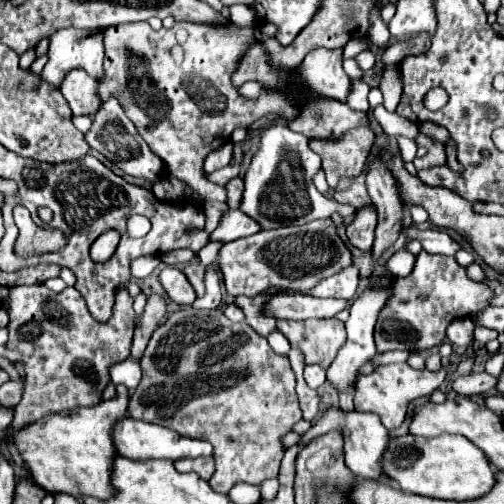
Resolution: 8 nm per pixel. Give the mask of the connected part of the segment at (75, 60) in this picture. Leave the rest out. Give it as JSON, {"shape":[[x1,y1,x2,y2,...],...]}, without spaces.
{"shape":[[58,30,54,36,50,36,47,56,41,77,54,86,60,87,65,74,75,68,82,68,100,80,104,72,102,30]]}

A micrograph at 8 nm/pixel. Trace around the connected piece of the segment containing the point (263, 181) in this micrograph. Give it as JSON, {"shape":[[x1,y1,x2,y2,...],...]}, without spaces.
{"shape":[[268,126,260,132,260,148,254,154,248,172,244,176,246,188,240,210,260,222,264,230,308,224,316,218,330,218,334,212,342,216,352,216,356,208,338,204,322,196,312,178,320,170,320,156,308,148,308,138,304,134,292,132,288,126]]}

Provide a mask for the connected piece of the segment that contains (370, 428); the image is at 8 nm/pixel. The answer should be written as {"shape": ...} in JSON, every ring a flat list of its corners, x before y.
{"shape":[[330,408,318,422,302,435,300,446,308,444,312,438,326,434,330,430,340,430,344,436,344,452,346,452,346,466,354,472,356,478,362,480,378,480,378,482,390,482,390,478,382,472,382,456,390,444,388,430,382,426,378,416,374,414,362,414,362,412,342,412]]}

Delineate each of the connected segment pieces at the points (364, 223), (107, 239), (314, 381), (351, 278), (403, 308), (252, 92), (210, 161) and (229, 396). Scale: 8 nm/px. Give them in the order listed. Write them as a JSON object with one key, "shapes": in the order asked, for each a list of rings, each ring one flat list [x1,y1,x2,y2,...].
{"shapes":[[[364,206,356,212,352,224,348,224,348,238,352,242,352,246,358,246,360,250,370,252,372,244,374,244,374,228,378,224,378,214,372,206]],[[106,230,106,232,102,232,102,234,94,240,94,244,92,244,92,248,90,248,92,260,96,260,96,262,106,262,106,260,114,254,118,242,120,242,120,232,118,232,118,230]],[[306,366,304,368,304,380,310,388,318,388,326,382,326,370,322,366]],[[352,264,350,268,344,268,340,274,330,276,326,280,322,280,318,286,314,286,312,290,304,292,310,296,320,296,320,298,346,298,352,300,358,288,358,268]],[[420,252,414,270,406,278,394,278,390,300,378,314,374,340,378,352,390,350,426,350,440,346,446,340,446,326,472,312,480,312,492,304,494,292,466,276,466,268,454,256]],[[246,82,244,86,238,86,236,88,240,92,240,96,244,96,246,100,254,100,260,96,260,86,256,82]],[[228,142,222,148,210,152,210,156,206,156,206,160,204,160,204,166,208,166,208,172,214,172,218,168,228,166,232,162,232,150,234,150,234,144]],[[178,310,164,326,160,326,146,348,142,360,144,376,130,398,128,414,136,420,154,422,176,430,182,436,208,440,214,446,216,476,210,486,216,492,230,492,236,482,262,484,266,478,276,478,284,456,282,436,292,432,292,426,302,420,302,410,296,396,296,376,286,356,278,356,246,322,230,322,222,310]]]}

